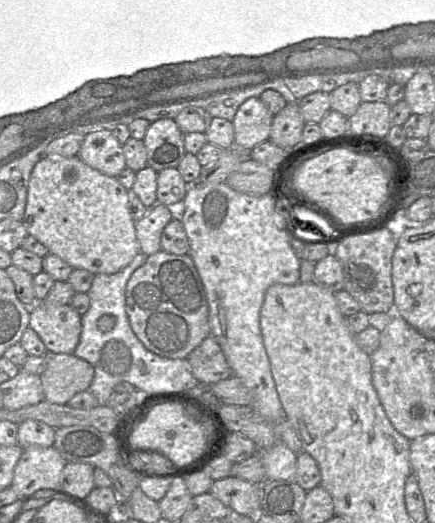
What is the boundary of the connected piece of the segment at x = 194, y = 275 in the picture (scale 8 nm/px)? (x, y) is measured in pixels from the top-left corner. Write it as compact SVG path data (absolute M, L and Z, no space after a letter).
M158 251L148 256L126 285L125 309L136 337L150 352L167 359L187 359L211 335L203 283L189 254Z

